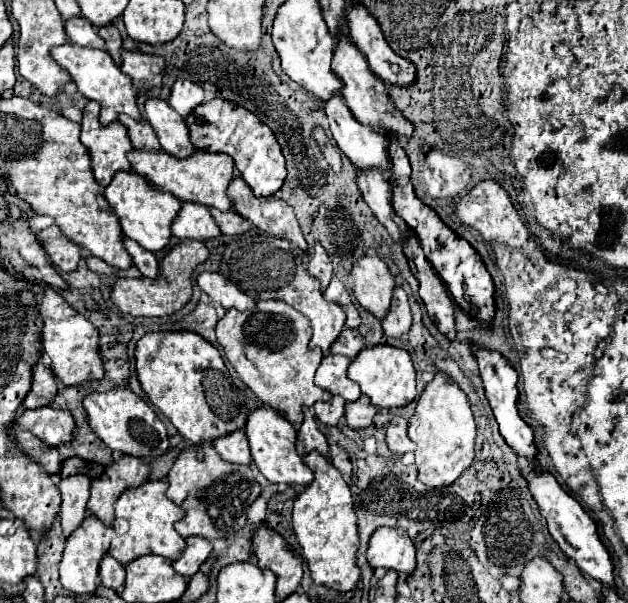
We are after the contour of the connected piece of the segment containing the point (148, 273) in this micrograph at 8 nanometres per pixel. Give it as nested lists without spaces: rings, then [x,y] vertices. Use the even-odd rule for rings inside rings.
[[[124,238],[124,244],[126,244],[126,250],[130,252],[130,256],[132,256],[132,260],[134,260],[134,266],[136,266],[146,278],[158,278],[160,268],[158,268],[158,258],[156,258],[156,254],[144,250],[144,248],[138,246],[136,242],[132,242],[130,238]]]

